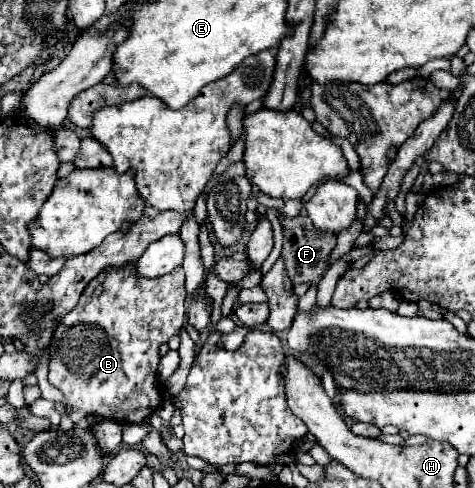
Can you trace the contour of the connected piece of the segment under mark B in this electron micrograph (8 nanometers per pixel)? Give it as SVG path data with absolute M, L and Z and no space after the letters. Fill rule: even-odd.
M131 264L119 270L103 272L91 280L79 298L79 304L61 320L67 328L57 328L49 346L49 382L65 396L69 418L77 424L85 416L111 418L125 424L139 424L145 418L125 416L151 416L163 400L159 382L159 346L171 336L181 332L183 326L183 300L185 300L185 275L181 266L161 278L137 278Z

